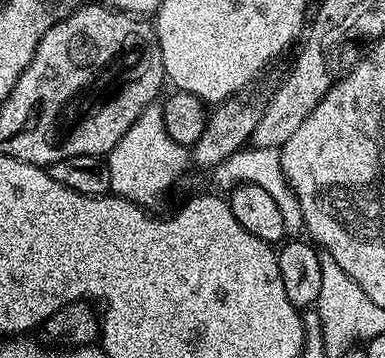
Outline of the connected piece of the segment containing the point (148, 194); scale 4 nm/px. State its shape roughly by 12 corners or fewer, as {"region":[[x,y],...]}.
{"region":[[153,104],[107,155],[110,192],[150,208],[189,168]]}

